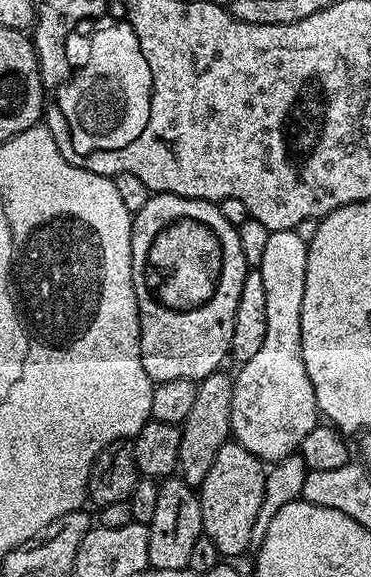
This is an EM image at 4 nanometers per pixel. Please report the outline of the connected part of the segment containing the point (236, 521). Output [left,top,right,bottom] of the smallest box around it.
[198,441,267,556]

